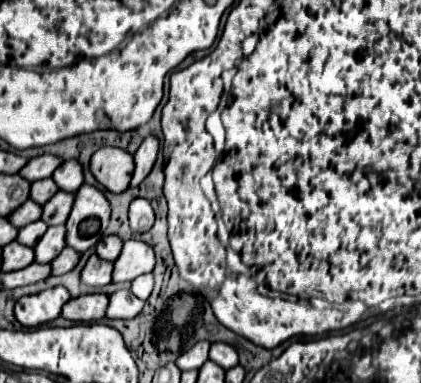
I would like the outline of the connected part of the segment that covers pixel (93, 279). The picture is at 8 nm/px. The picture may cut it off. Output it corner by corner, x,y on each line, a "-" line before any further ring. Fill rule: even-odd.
94,254
94,256
90,256
90,260
86,262
86,266
82,270
82,282
86,286
94,286
94,288
106,286
112,282
112,270
114,270
112,262
106,262

